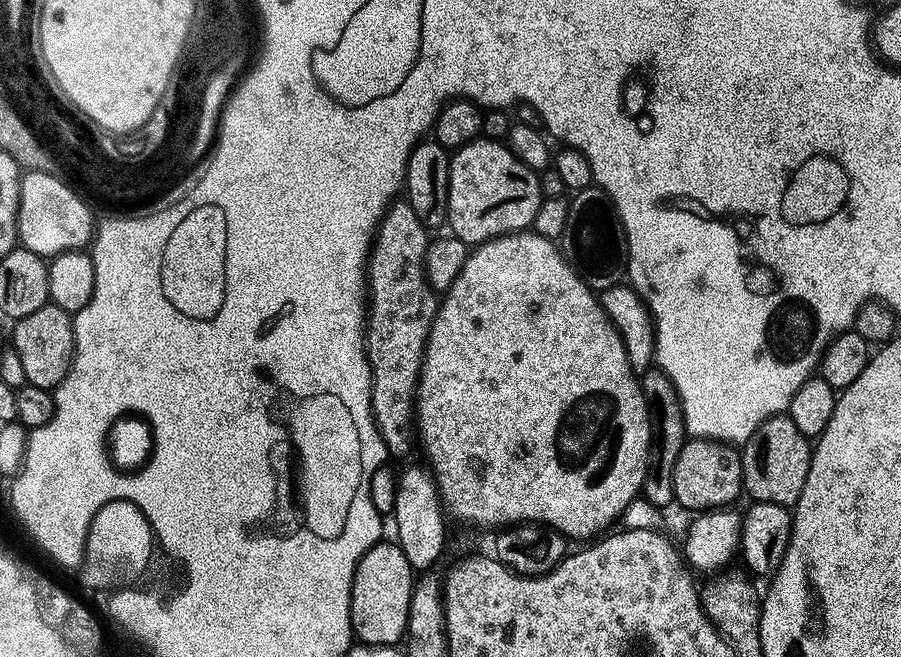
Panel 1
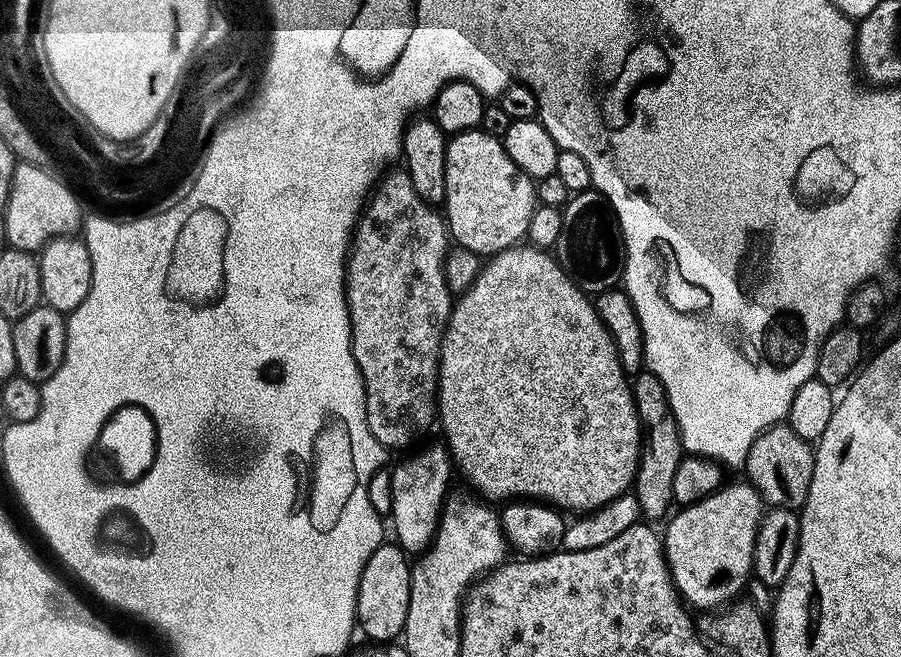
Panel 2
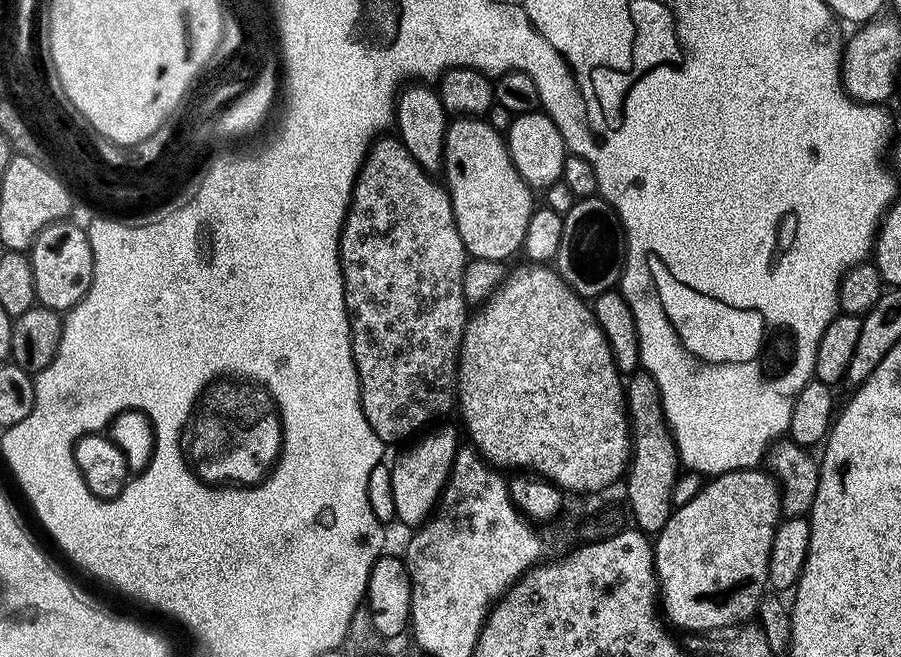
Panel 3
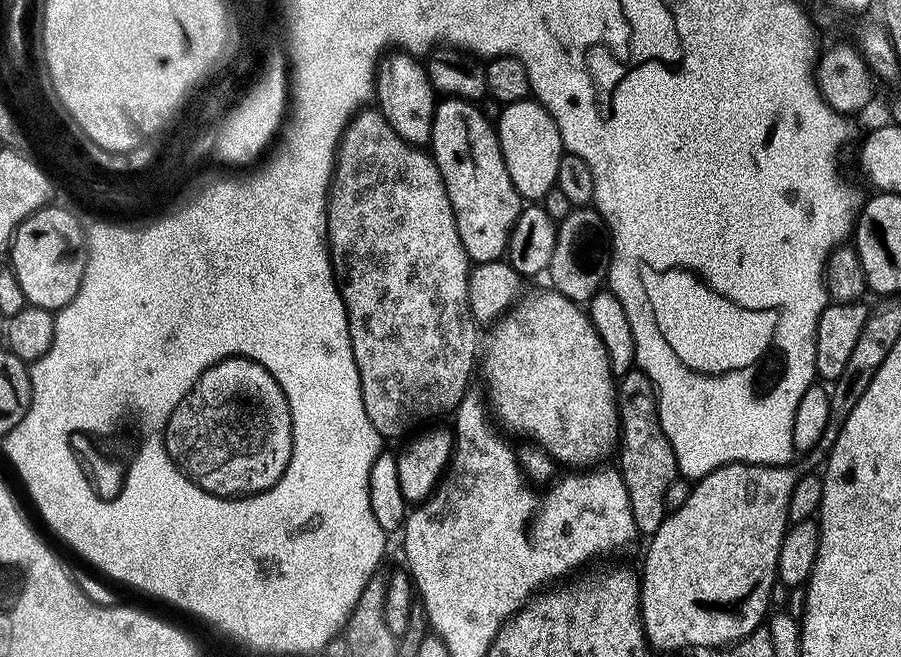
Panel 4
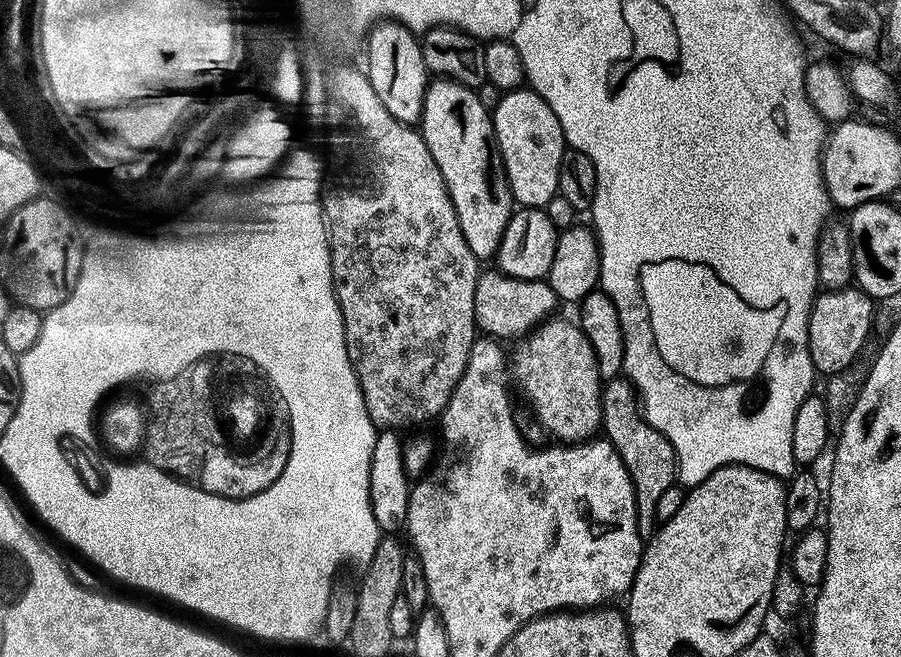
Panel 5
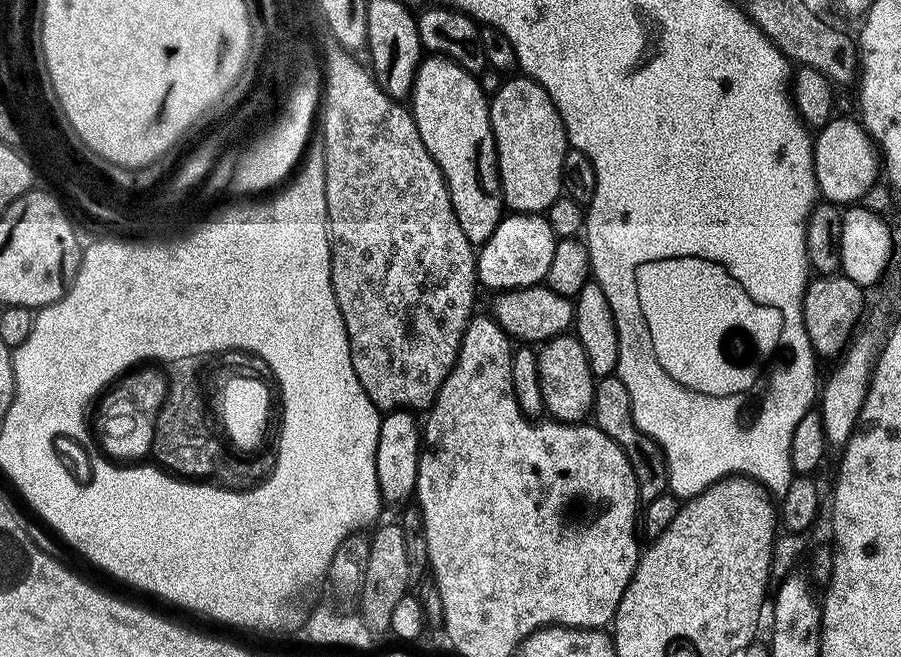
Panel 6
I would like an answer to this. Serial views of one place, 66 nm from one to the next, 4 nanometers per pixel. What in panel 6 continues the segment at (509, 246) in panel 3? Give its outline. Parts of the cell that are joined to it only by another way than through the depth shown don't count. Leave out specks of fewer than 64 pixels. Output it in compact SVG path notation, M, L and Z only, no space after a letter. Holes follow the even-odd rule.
M428 54L421 59L412 83L410 111L430 158L434 158L438 170L442 170L450 202L458 218L458 226L462 226L462 234L466 234L466 238L474 246L484 244L490 238L490 234L498 230L498 222L506 214L494 130L490 122L489 93L482 90L479 79L473 73L462 70L462 66L450 62L444 56Z

